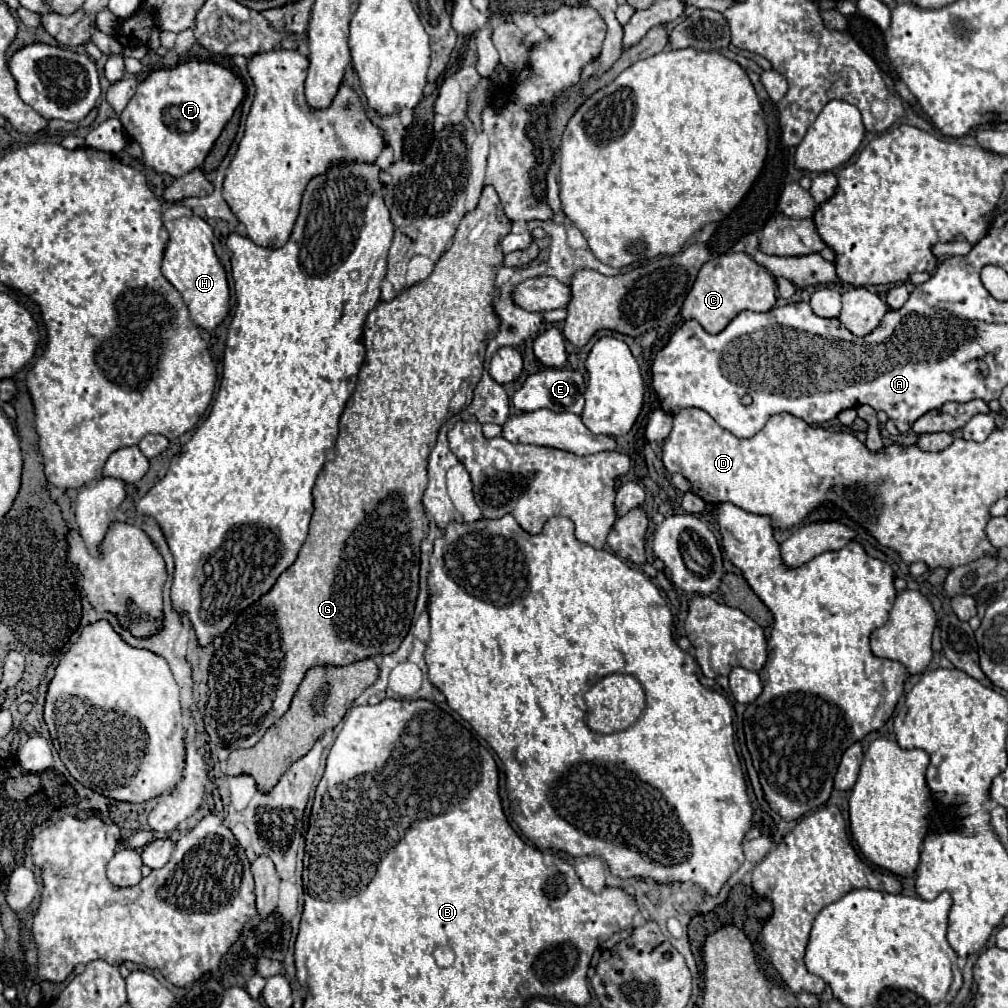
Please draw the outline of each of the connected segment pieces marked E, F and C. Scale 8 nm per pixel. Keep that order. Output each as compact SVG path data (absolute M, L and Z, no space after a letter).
M542 369L526 377L522 389L518 389L512 397L512 403L520 411L536 411L536 409L550 409L556 413L576 413L582 415L584 409L584 391L586 383L580 371L574 369Z
M184 59L176 67L156 69L150 71L144 81L138 83L136 95L130 99L126 109L120 115L120 121L126 133L138 141L142 147L142 161L158 173L168 173L174 177L182 177L192 169L202 167L206 155L210 153L214 141L220 137L224 125L230 121L234 111L244 99L244 83L242 79L230 69L210 59Z
M748 253L722 255L702 265L680 313L684 319L696 319L708 333L720 333L744 309L770 311L776 303L776 293L776 279Z

